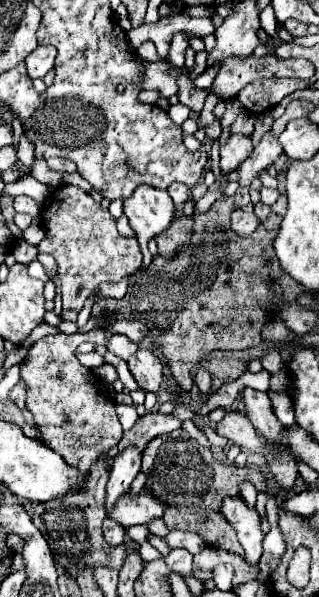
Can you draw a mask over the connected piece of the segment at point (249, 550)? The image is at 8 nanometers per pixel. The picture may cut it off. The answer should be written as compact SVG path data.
M226 497L222 501L220 513L234 527L238 541L246 551L246 561L250 565L258 565L262 555L264 533L260 531L260 515L256 507L248 507L242 497Z

